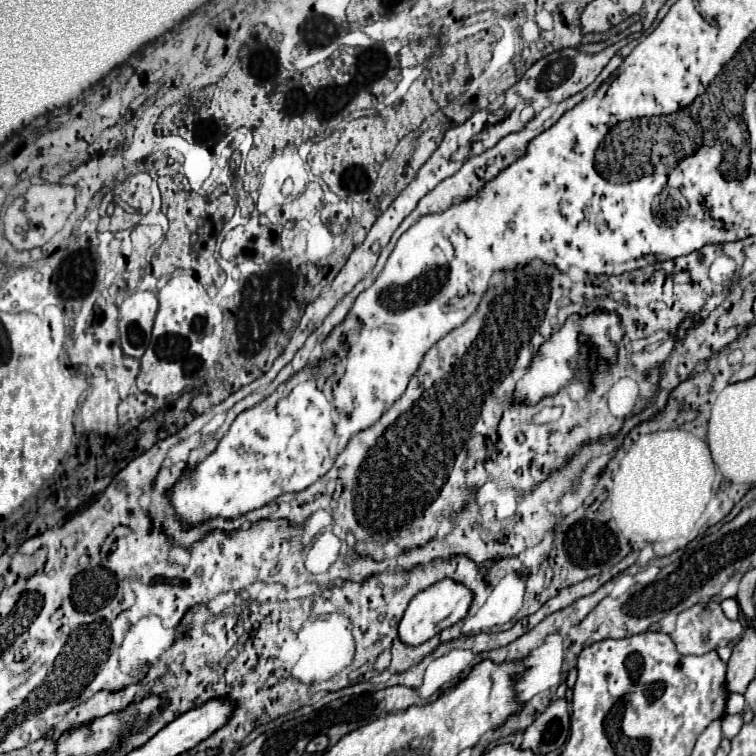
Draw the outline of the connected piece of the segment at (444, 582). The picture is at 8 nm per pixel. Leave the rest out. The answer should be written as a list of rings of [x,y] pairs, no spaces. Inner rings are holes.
[[[442,578],[440,582],[428,586],[420,594],[416,594],[412,598],[412,602],[408,604],[408,608],[400,620],[400,628],[398,628],[400,640],[410,646],[418,646],[418,644],[430,640],[432,636],[440,634],[444,628],[450,628],[452,624],[464,620],[470,610],[472,598],[474,598],[472,590],[468,590],[468,586],[464,586],[462,582],[452,582],[452,578]]]

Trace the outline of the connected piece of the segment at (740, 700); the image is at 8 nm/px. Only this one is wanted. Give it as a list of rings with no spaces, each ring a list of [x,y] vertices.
[[[730,693],[726,702],[726,714],[734,715],[741,713],[746,707],[745,698],[738,693]]]

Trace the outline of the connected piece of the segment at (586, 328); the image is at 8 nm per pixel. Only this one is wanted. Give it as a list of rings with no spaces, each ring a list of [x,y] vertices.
[[[592,314],[592,316],[586,316],[586,318],[578,318],[578,316],[570,316],[566,320],[566,324],[548,340],[542,344],[540,352],[534,356],[534,362],[532,366],[526,370],[524,378],[518,380],[516,384],[516,398],[524,398],[528,400],[530,404],[538,402],[542,396],[552,396],[556,394],[560,388],[572,384],[572,380],[576,382],[586,382],[586,378],[594,378],[594,372],[588,370],[588,356],[584,352],[582,346],[578,346],[576,342],[576,334],[582,332],[582,334],[588,334],[596,344],[598,344],[598,350],[600,350],[600,356],[602,358],[608,358],[610,362],[614,362],[616,358],[616,346],[614,342],[608,338],[606,330],[610,326],[618,324],[618,316],[616,314]]]

